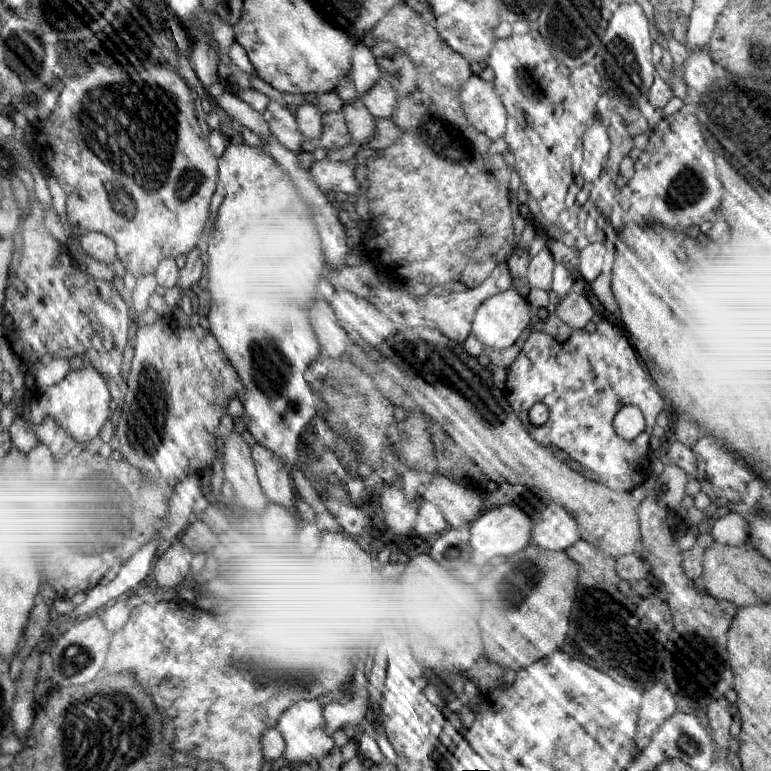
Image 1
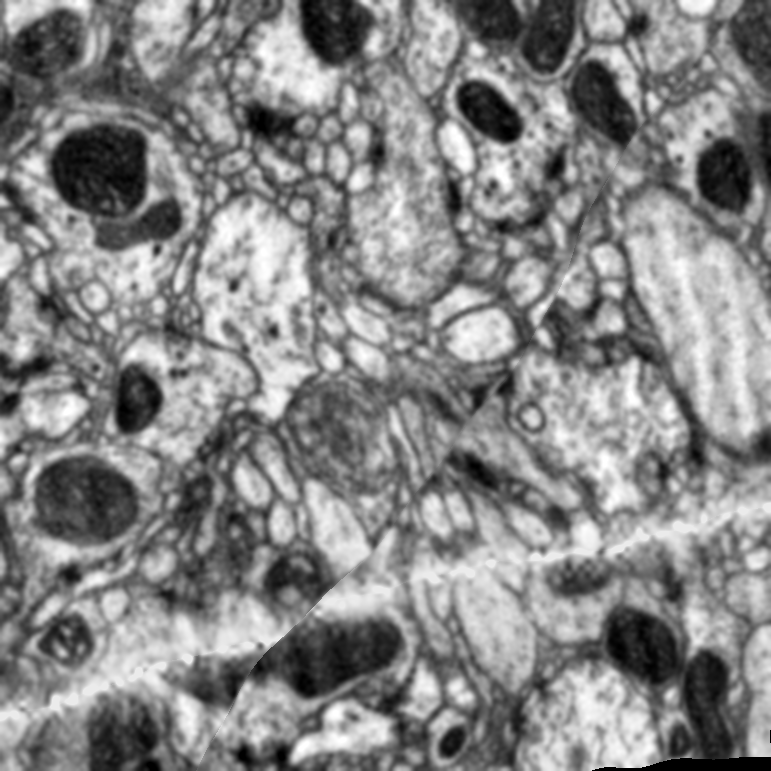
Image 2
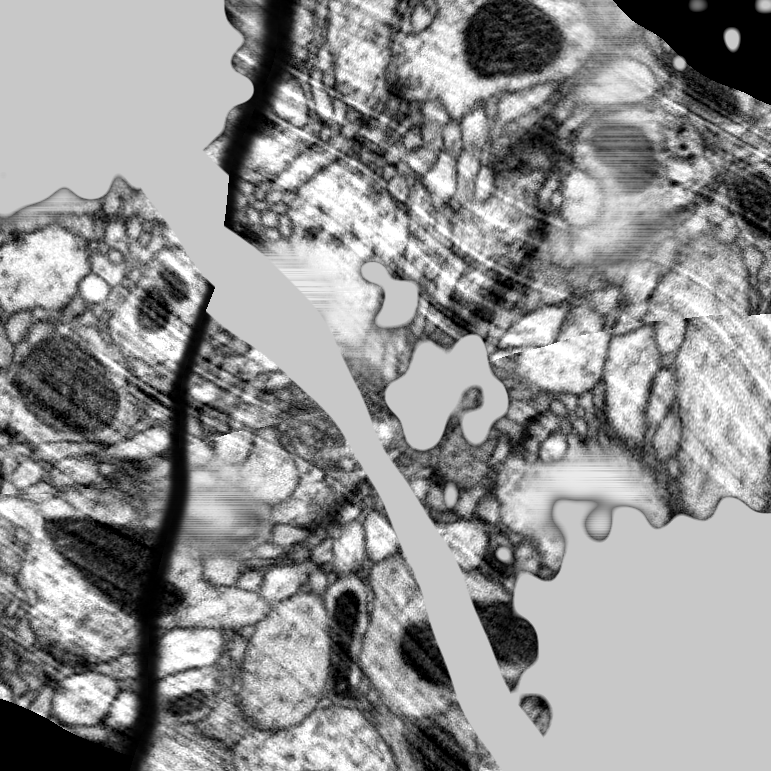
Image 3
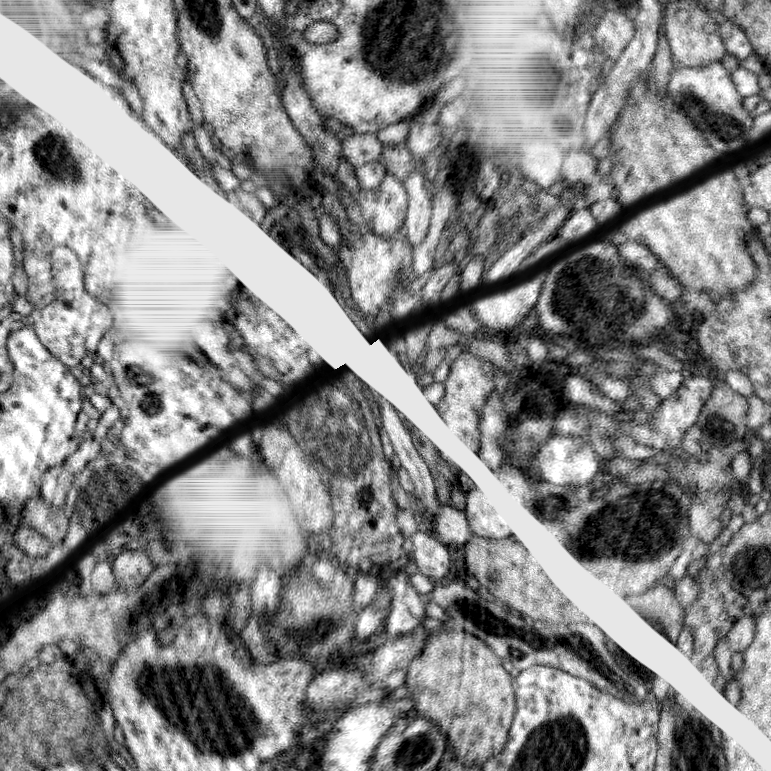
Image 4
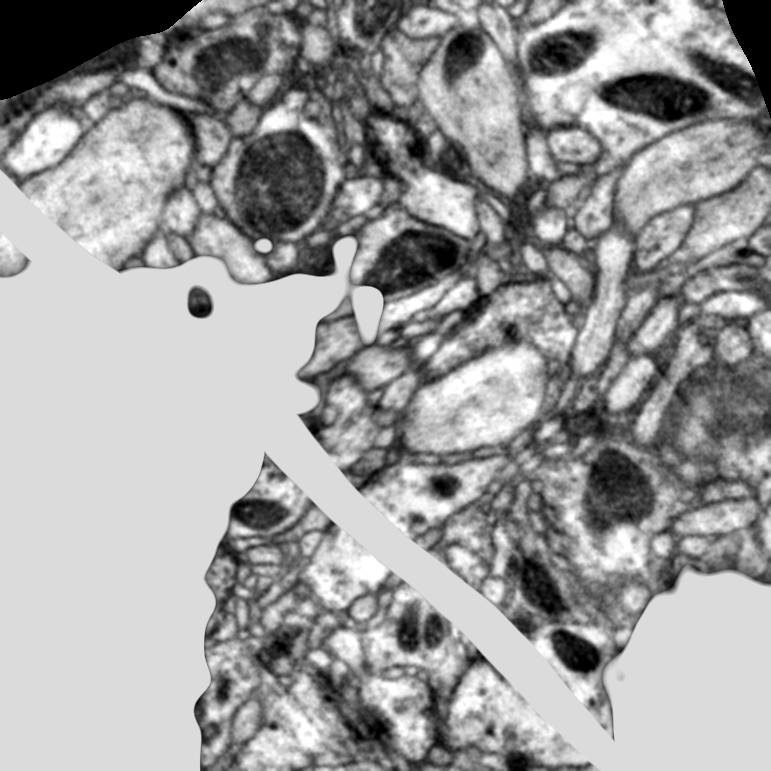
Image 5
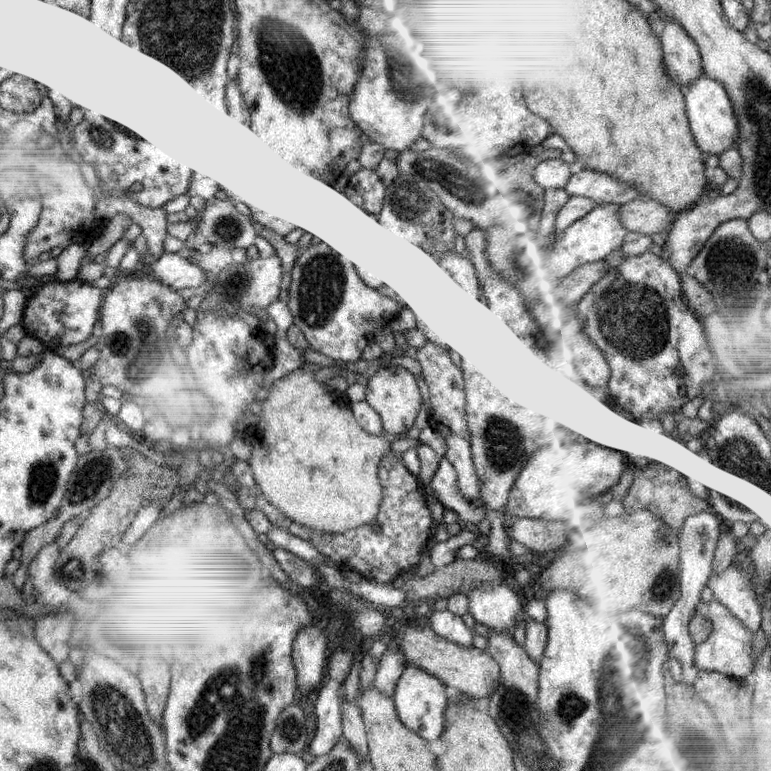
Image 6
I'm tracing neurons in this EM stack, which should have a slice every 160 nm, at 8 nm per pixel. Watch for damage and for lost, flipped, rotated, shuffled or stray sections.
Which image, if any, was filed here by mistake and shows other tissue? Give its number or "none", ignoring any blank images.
none

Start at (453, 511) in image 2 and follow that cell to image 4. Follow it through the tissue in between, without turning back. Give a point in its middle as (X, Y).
(453, 528)

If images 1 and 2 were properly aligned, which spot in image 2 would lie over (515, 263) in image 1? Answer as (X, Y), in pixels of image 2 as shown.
(474, 284)

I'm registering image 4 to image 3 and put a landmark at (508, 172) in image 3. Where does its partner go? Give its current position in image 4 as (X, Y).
(455, 142)

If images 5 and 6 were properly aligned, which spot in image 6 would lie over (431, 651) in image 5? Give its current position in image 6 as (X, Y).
(110, 363)

